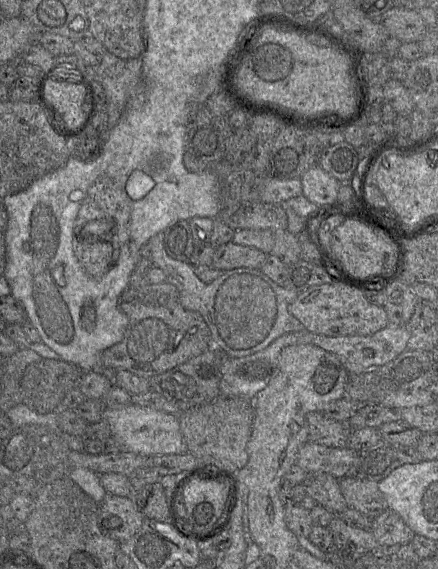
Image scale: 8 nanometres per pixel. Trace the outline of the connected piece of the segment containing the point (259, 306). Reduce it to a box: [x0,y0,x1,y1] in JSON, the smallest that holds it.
[140,231,303,357]

